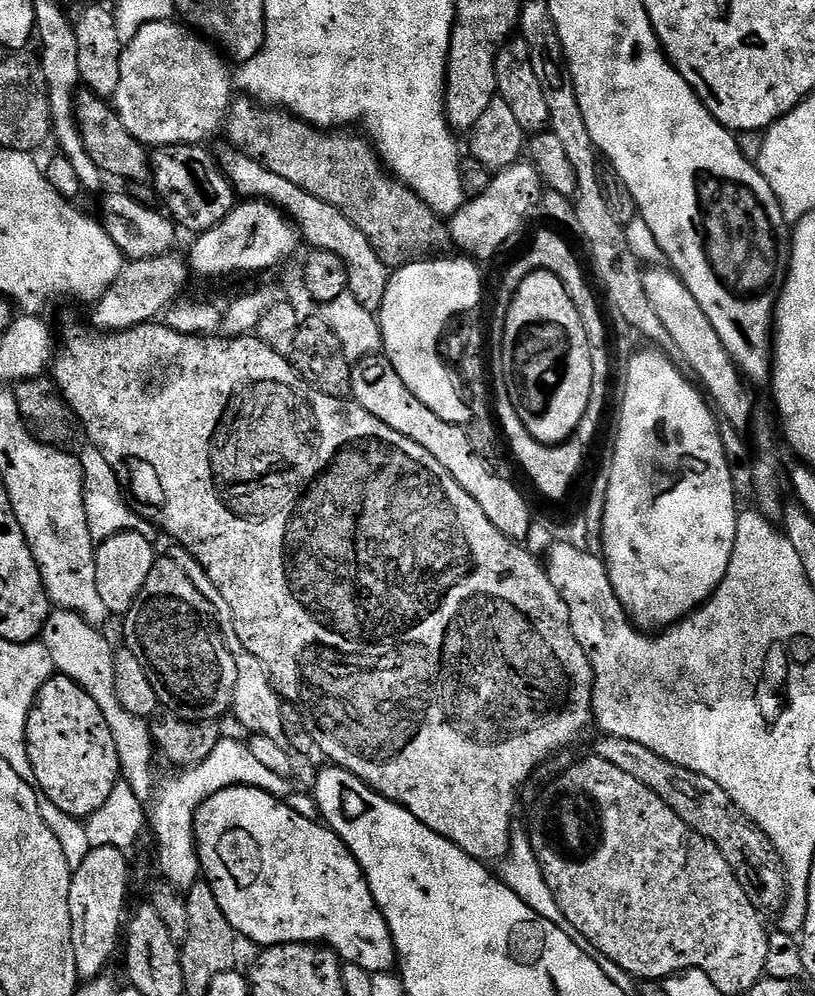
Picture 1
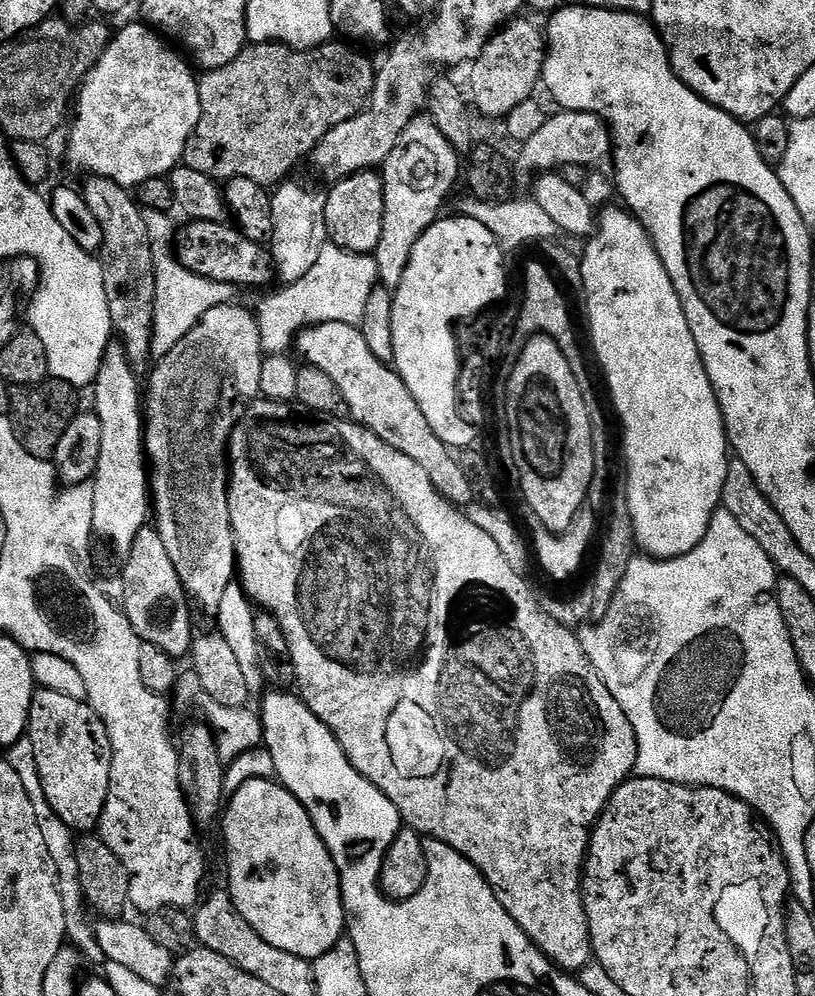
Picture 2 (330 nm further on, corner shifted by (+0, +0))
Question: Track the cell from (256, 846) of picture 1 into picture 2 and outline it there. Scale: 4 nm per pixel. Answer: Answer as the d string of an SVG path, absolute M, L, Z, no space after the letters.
M275 779L246 782L241 788L236 789L235 792L227 797L226 807L222 812L223 824L224 852L228 855L228 885L226 885L226 891L231 896L238 913L242 914L244 919L258 932L262 939L280 950L297 955L298 958L309 962L316 961L322 954L329 952L339 940L345 939L346 921L344 918L344 899L340 889L340 871L336 868L336 863L326 846L326 842L322 842L322 838L318 834L310 814L304 809L302 802L298 802L298 798L294 798L294 794L290 794L288 788L285 788L283 784Z

